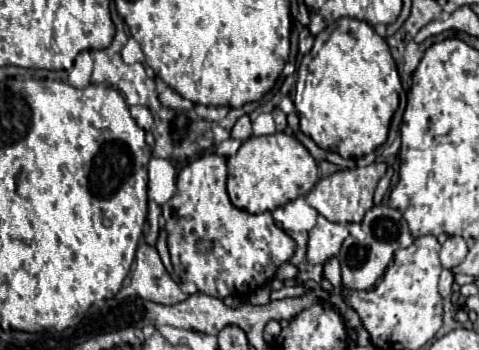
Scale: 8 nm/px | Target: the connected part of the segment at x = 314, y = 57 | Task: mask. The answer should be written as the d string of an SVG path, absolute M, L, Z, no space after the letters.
M348 17L334 21L316 37L312 51L303 57L298 69L294 105L299 128L304 135L312 137L320 149L338 153L344 159L358 159L386 143L390 119L398 109L402 85L386 39L376 35L366 21Z

